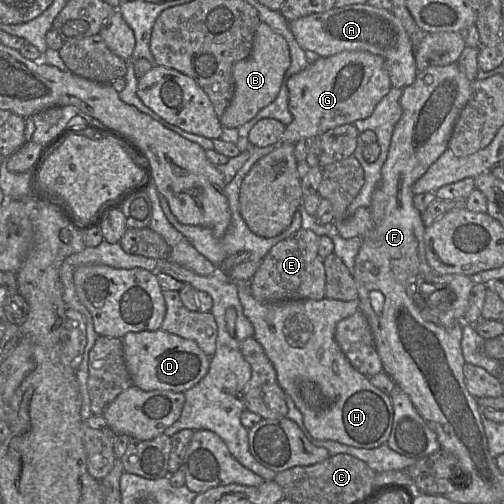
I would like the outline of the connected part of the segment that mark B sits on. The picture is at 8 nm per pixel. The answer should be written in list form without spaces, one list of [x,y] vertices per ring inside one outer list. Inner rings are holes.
[[[260,22],[253,39],[250,56],[233,66],[235,92],[228,107],[219,118],[222,127],[238,128],[254,118],[279,94],[283,77],[291,63],[286,40],[266,23]]]

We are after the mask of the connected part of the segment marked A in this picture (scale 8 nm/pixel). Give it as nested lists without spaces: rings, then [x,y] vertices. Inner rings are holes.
[[[352,4],[303,16],[288,22],[288,26],[304,51],[313,51],[323,58],[345,51],[367,51],[381,56],[393,88],[404,89],[416,79],[418,72],[410,38],[390,11],[368,4]]]

